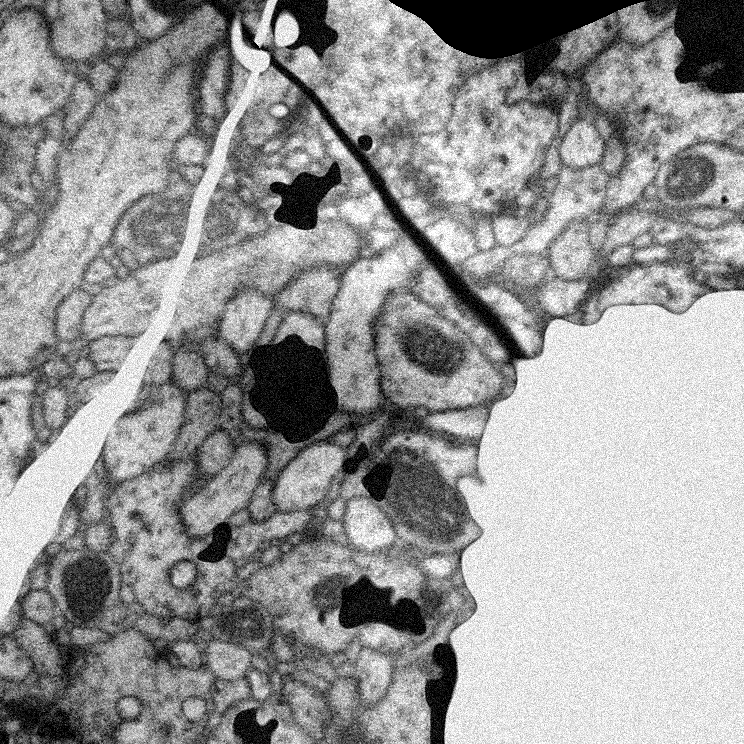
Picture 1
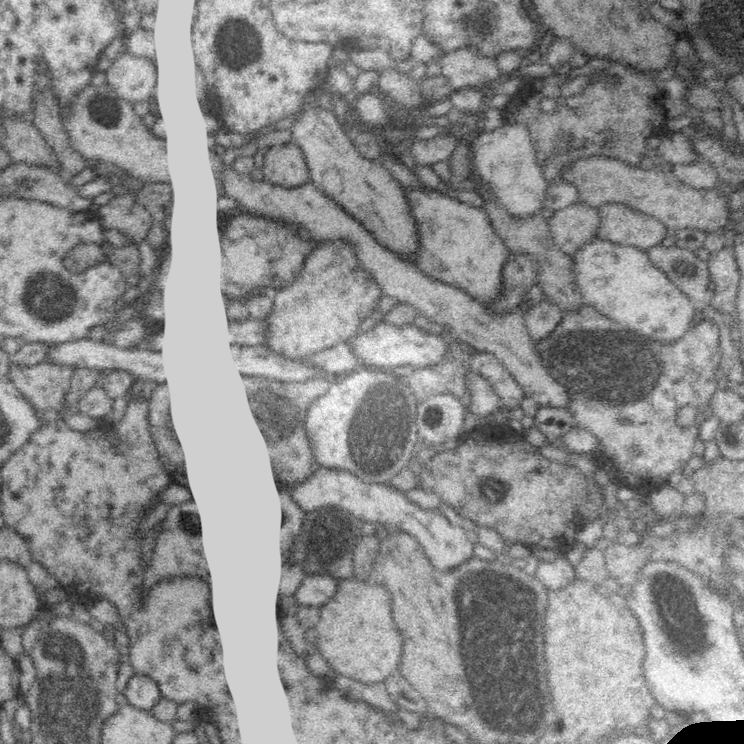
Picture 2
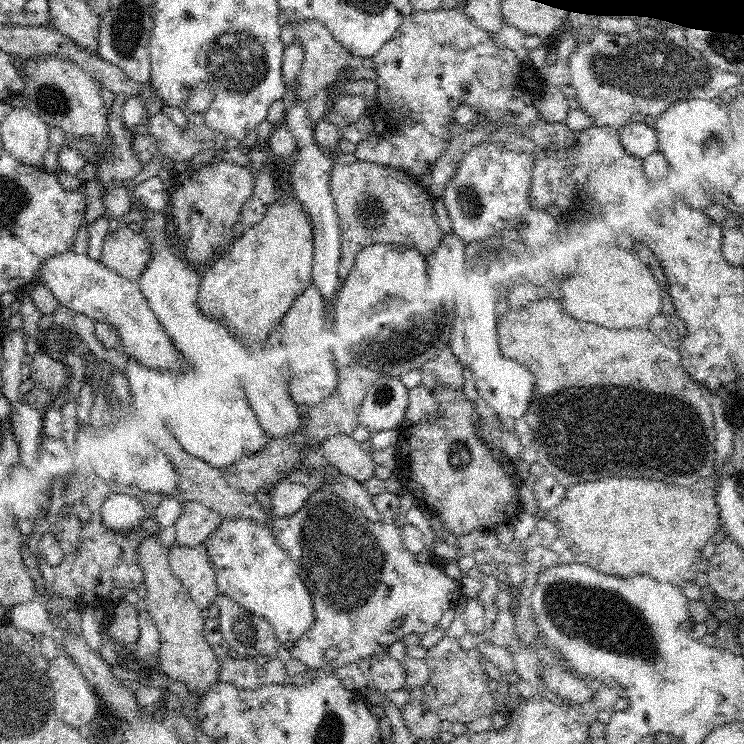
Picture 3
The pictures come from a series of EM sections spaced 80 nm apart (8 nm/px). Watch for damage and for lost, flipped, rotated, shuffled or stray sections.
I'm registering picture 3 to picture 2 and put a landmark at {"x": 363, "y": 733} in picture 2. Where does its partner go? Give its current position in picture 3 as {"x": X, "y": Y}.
{"x": 706, "y": 292}

